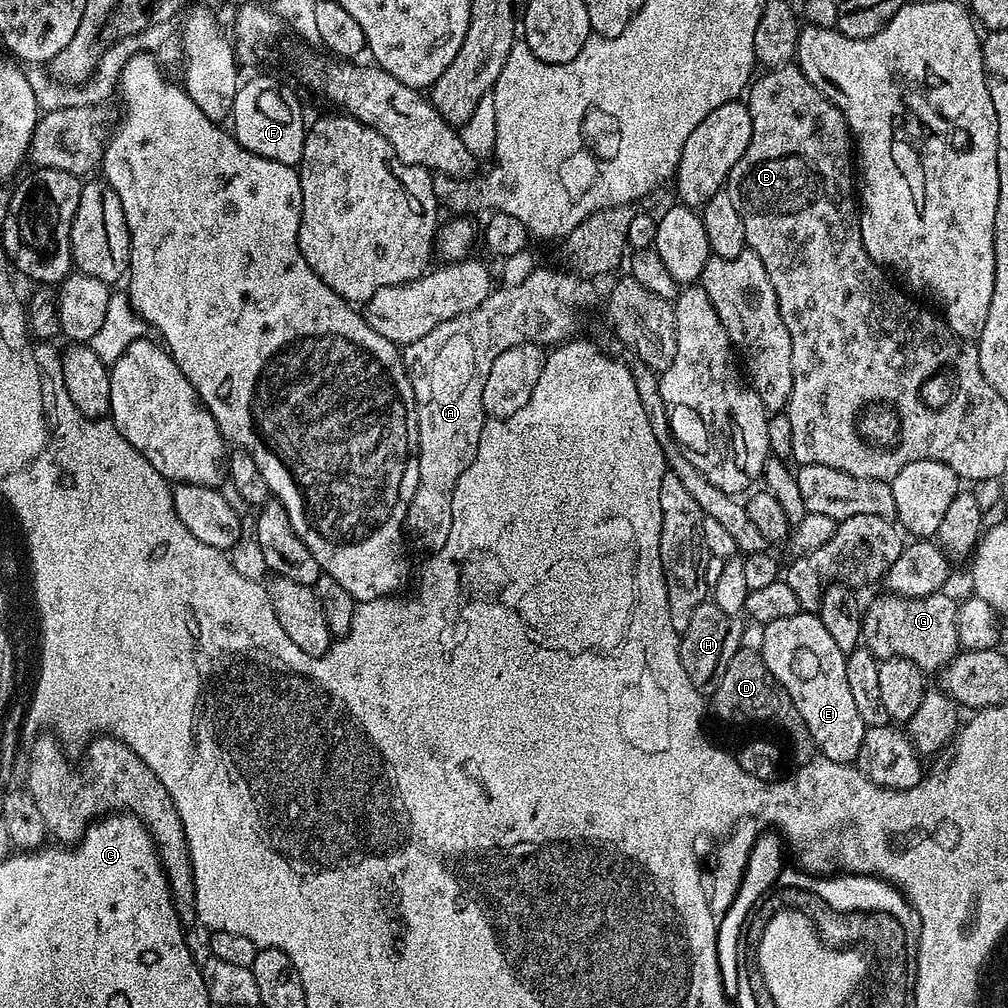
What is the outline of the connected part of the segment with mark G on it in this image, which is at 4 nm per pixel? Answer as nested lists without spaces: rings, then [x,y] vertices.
[[[941,590],[929,596],[894,596],[883,594],[877,600],[867,601],[864,613],[864,631],[862,633],[863,647],[869,648],[879,661],[889,660],[897,656],[914,662],[926,674],[939,673],[961,651],[958,638],[958,622],[956,621],[955,599],[947,596],[947,591]]]

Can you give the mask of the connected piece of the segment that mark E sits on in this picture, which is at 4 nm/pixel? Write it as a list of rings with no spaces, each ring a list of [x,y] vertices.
[[[814,612],[790,614],[790,618],[778,618],[763,625],[764,637],[758,643],[758,651],[766,662],[770,674],[790,694],[790,702],[798,706],[802,722],[810,729],[816,751],[823,759],[839,764],[852,764],[858,758],[866,726],[850,694],[846,683],[845,652],[838,650],[834,638],[822,626],[819,615]]]

